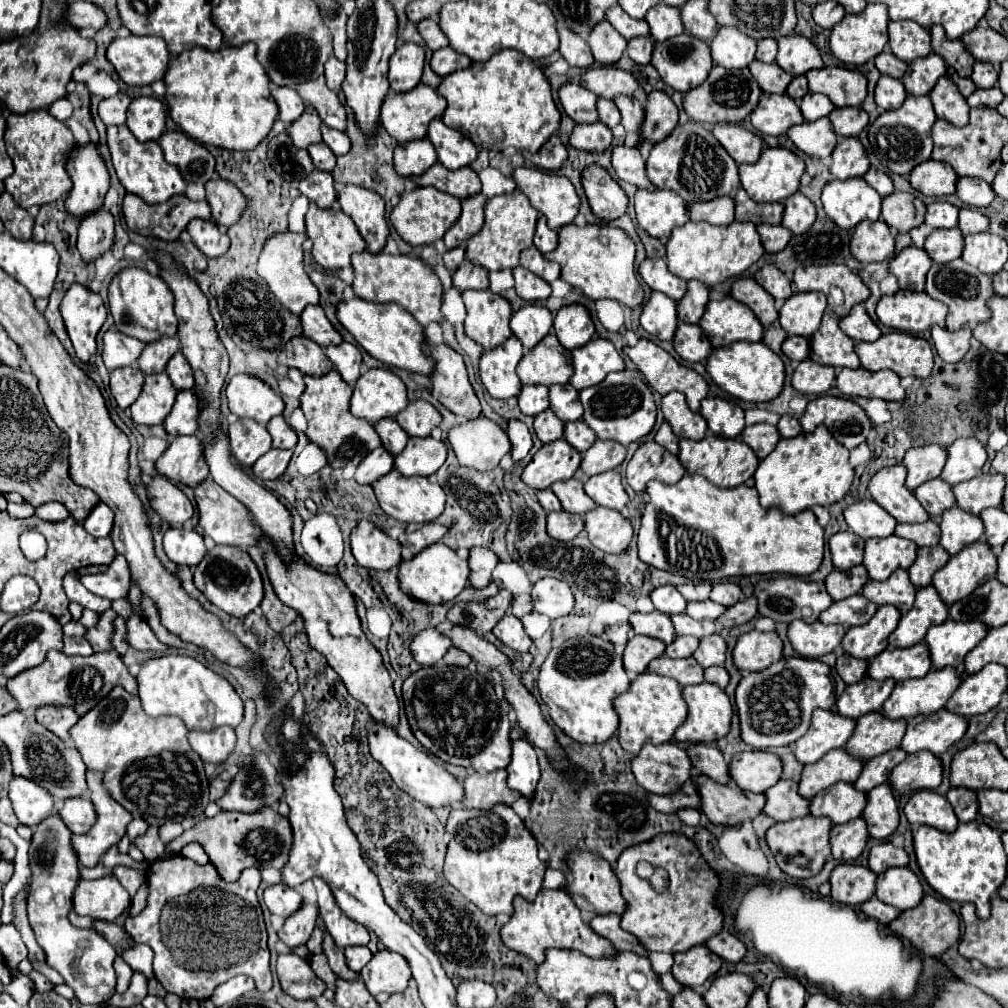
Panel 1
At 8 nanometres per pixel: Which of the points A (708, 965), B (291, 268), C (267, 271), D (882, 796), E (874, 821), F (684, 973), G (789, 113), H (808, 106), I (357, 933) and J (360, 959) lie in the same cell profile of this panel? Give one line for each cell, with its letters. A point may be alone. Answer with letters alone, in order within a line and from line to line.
A F
B C
D E
G
H
I
J

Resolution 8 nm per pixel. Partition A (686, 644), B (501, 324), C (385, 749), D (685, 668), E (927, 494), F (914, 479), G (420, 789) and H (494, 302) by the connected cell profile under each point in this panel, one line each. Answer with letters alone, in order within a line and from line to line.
A
B H
C G
D
E
F

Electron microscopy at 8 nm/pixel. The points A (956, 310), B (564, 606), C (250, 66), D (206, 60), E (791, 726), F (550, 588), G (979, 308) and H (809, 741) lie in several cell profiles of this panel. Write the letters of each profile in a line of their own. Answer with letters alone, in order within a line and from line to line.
A G
B F
C D
E
H

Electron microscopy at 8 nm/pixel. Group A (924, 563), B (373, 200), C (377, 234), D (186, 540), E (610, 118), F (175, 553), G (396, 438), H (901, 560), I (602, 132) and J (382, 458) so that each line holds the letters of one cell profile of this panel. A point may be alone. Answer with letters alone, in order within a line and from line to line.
A
B C
D F
E
G
H
I
J

